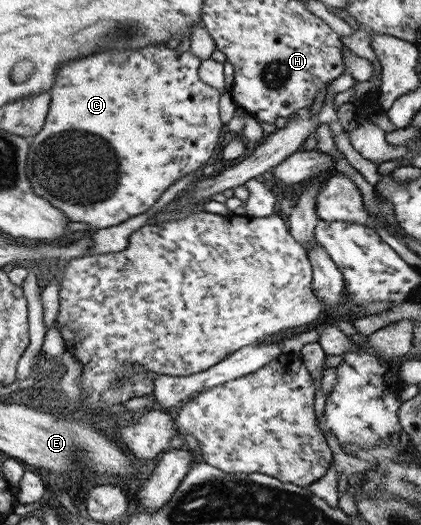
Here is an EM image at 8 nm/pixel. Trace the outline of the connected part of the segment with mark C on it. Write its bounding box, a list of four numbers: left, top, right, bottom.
[25,44,222,230]

